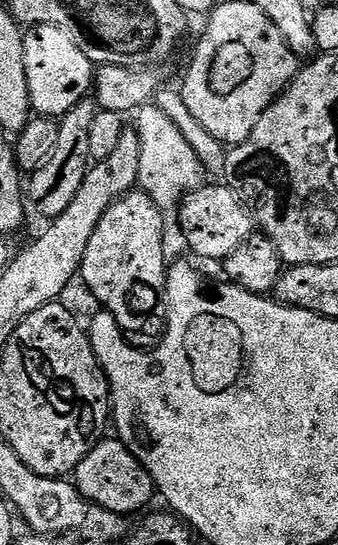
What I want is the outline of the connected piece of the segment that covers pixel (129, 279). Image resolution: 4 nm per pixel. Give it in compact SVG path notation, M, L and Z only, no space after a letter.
M133 191L125 197L119 197L102 215L98 227L94 227L94 235L86 247L86 255L82 259L82 267L78 274L84 280L86 288L92 292L94 300L100 304L101 310L114 315L118 327L129 338L144 337L138 341L139 348L147 351L153 348L154 342L164 336L168 323L168 271L164 261L164 219L165 214L144 192Z

